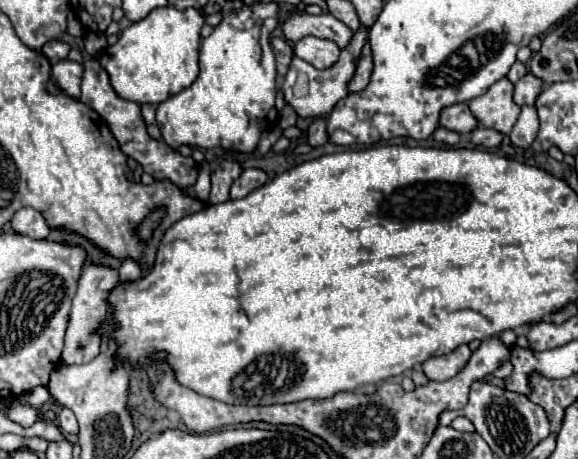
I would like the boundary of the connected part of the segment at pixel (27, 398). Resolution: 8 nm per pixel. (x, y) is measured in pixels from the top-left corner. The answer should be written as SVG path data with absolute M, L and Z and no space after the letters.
M35 387L33 391L29 391L29 393L25 393L23 397L19 397L23 403L29 403L29 405L33 405L35 409L37 407L41 407L47 399L49 399L49 391L45 389L45 387Z

